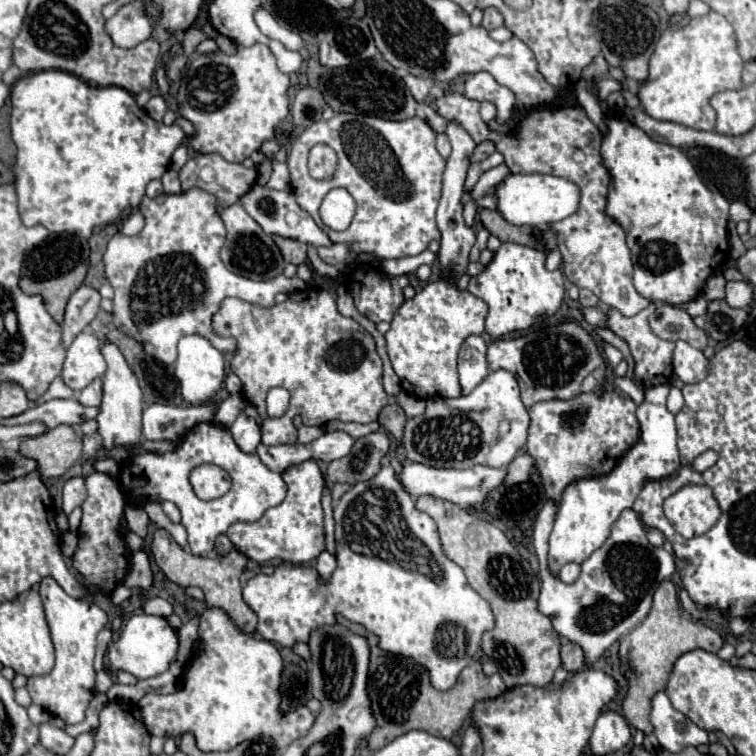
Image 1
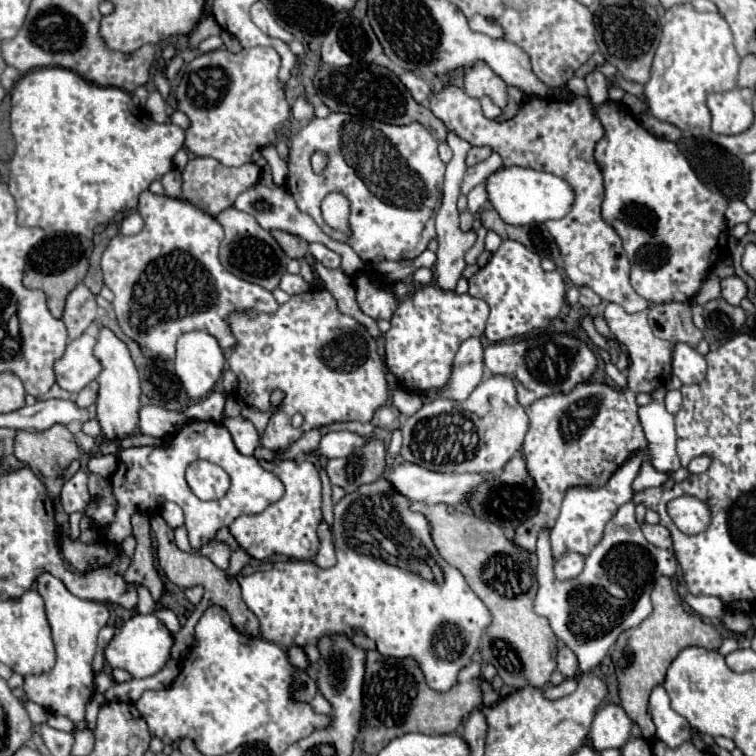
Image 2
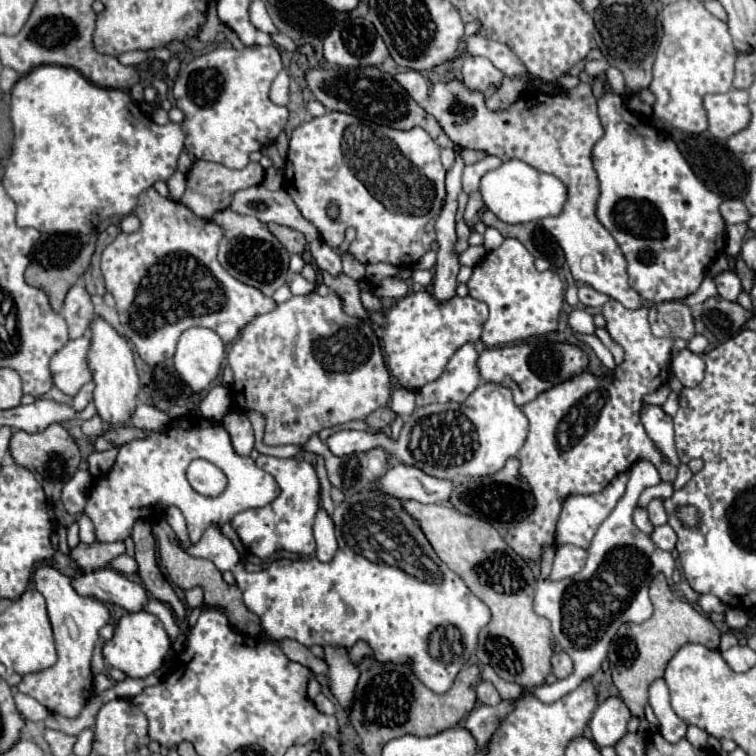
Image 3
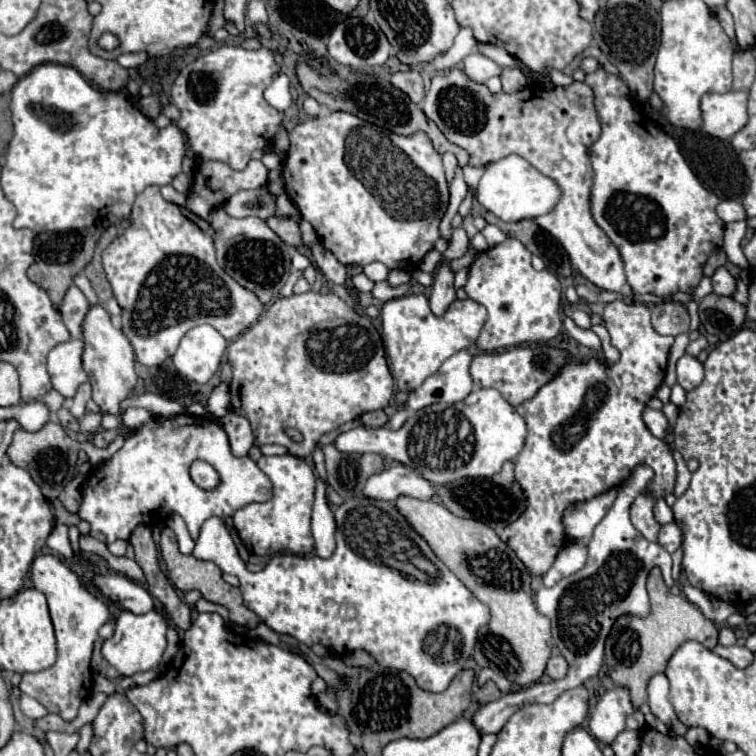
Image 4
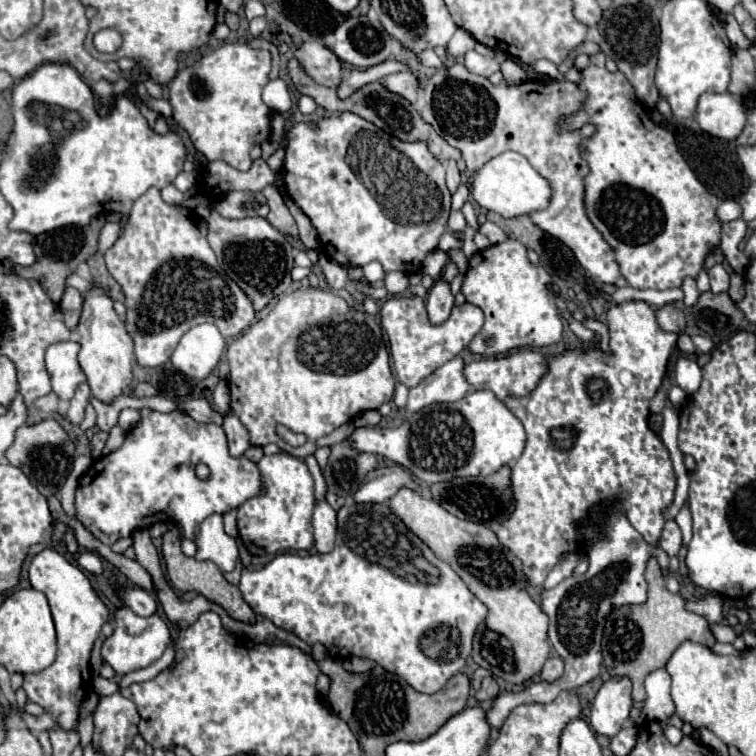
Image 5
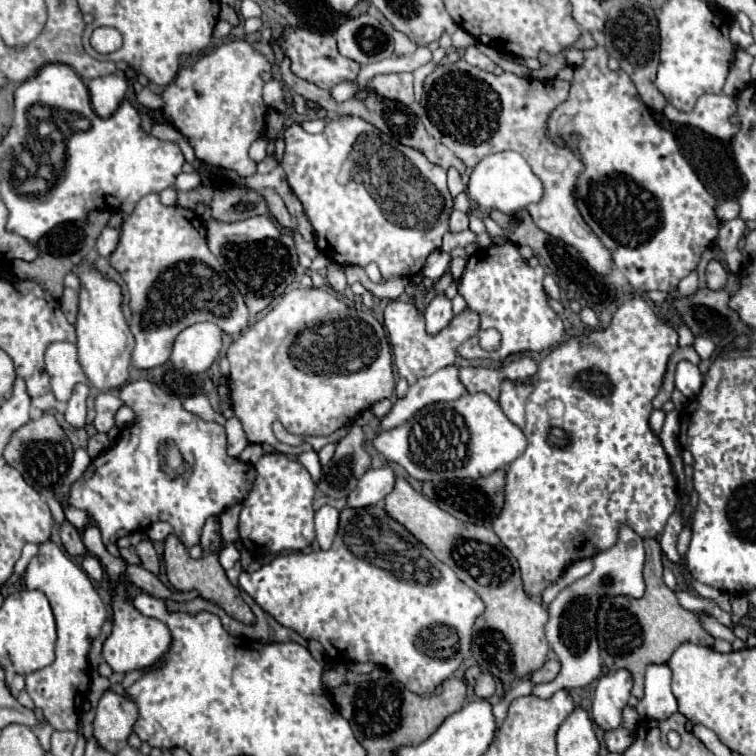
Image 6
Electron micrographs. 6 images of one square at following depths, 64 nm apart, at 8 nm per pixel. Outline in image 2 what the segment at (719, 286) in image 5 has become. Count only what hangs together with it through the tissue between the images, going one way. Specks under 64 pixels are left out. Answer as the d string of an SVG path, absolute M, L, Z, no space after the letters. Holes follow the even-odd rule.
M730 276L730 278L722 280L722 296L728 304L740 306L740 302L746 298L746 294L748 294L748 288L738 276Z

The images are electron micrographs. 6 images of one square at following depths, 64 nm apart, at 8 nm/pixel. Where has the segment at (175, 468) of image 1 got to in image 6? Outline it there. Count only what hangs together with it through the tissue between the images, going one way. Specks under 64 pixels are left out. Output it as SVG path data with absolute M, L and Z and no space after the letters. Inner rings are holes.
M148 380L130 382L118 394L136 412L136 422L122 430L116 446L92 460L82 478L72 486L68 502L94 518L104 544L132 532L144 532L150 524L164 520L176 530L182 544L190 548L198 544L206 518L222 514L250 494L256 470L252 464L226 454L224 426L204 422L186 412L176 396L162 392L156 384ZM168 440L178 446L188 466L190 452L194 456L190 470L174 480L162 470L160 444Z

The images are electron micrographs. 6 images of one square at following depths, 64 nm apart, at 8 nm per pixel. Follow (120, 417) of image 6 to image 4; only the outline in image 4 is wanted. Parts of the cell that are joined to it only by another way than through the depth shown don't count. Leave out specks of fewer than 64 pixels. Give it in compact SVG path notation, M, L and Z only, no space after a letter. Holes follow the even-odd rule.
M128 408L124 414L122 414L122 424L132 428L132 430L138 430L140 426L148 424L152 418L156 418L154 412L146 410L146 408Z

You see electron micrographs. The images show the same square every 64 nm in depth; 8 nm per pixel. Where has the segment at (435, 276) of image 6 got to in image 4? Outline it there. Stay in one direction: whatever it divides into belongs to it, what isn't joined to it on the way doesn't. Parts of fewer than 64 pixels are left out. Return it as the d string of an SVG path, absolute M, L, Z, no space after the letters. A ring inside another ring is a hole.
M430 250L430 252L424 256L424 260L422 260L422 264L420 264L420 270L434 274L436 268L440 266L440 260L442 260L442 254L436 252L436 250Z

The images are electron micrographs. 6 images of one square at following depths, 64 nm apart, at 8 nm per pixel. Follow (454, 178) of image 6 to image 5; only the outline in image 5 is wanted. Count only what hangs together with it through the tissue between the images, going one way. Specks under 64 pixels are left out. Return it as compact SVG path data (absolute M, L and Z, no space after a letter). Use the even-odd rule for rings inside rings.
M452 160L446 162L446 184L448 184L450 192L454 192L460 184L460 172L456 168L456 162L452 162Z

